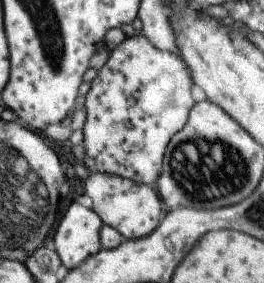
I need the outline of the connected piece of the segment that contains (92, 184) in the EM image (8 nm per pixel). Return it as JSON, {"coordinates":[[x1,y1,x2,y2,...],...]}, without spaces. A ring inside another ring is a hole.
{"coordinates":[[92,173,84,181,84,195,90,199,90,209,100,219,101,223,114,229,125,240,138,240,153,233,162,220,160,211,160,199,152,187,140,184,124,177,119,177,108,173]]}

